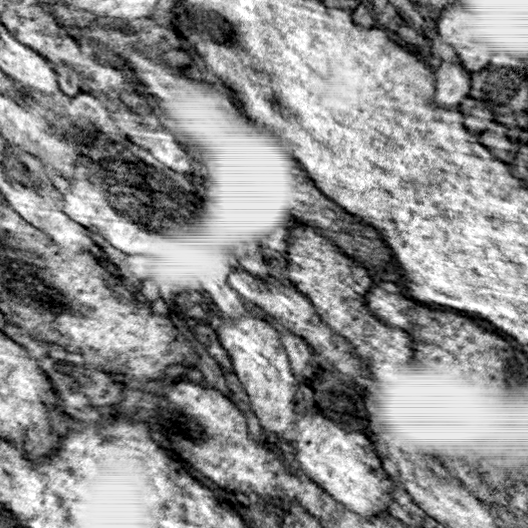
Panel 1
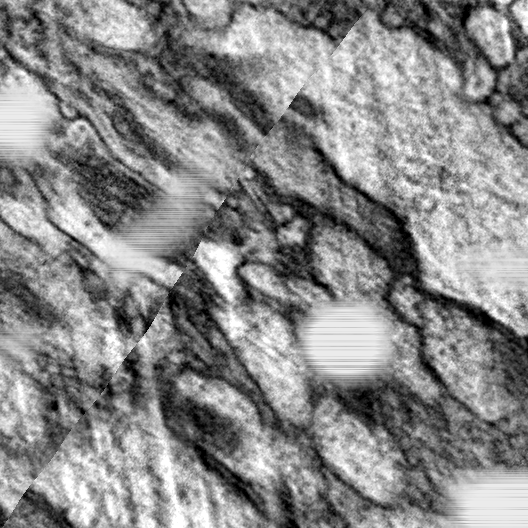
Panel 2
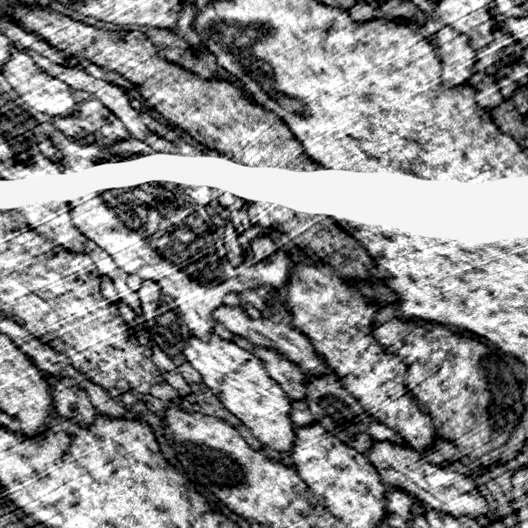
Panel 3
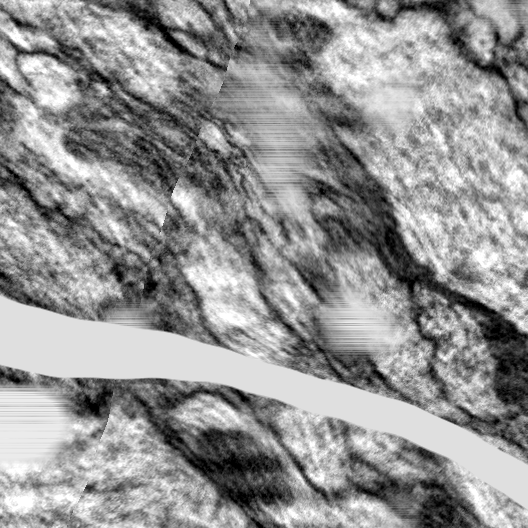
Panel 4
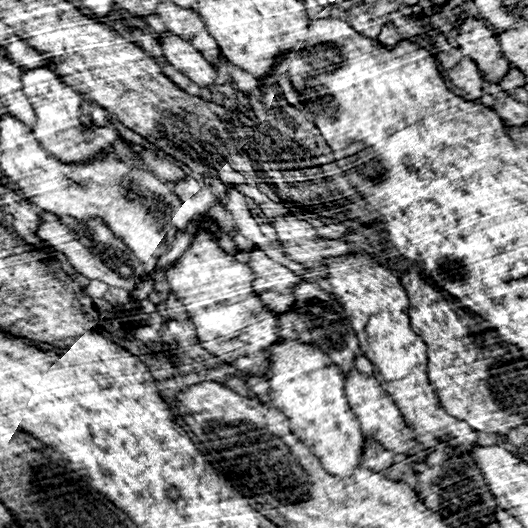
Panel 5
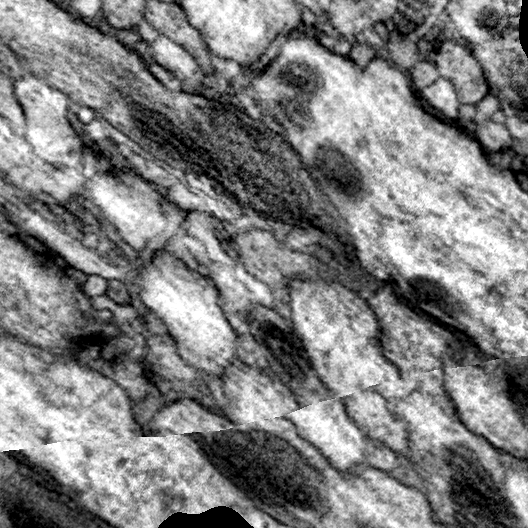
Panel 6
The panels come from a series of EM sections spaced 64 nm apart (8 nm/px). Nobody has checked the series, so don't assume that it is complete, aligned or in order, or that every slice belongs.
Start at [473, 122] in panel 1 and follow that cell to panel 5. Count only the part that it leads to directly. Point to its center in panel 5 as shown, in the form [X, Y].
[516, 114]

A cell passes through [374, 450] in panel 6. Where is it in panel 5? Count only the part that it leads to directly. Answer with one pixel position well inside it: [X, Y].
[375, 457]

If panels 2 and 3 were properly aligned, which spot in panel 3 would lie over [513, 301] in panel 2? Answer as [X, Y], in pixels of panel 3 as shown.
[500, 319]

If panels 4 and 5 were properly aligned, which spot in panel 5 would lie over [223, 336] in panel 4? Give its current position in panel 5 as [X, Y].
[221, 352]

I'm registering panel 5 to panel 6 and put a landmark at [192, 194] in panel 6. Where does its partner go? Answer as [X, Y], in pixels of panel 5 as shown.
[234, 170]

